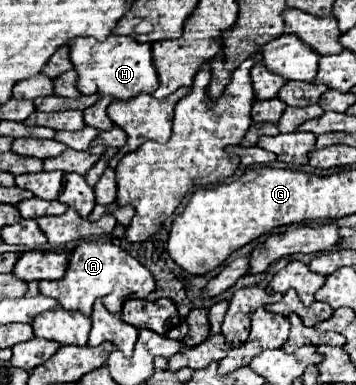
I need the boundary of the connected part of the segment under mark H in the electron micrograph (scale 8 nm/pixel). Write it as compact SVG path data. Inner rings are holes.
M112 34L104 42L98 42L96 38L74 38L68 46L70 60L78 74L76 88L80 94L102 94L116 100L130 100L140 94L152 94L158 88L150 44L140 44L130 36Z

